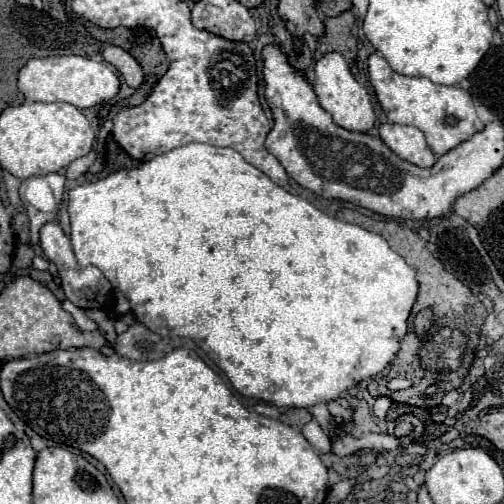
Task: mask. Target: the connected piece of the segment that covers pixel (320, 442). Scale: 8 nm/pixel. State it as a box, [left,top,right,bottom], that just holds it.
[302,420,332,454]

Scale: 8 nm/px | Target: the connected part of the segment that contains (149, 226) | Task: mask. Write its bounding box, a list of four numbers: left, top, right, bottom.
[68,144,418,408]

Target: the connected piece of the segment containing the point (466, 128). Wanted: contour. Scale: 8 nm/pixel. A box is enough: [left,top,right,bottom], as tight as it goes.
[368,54,484,156]

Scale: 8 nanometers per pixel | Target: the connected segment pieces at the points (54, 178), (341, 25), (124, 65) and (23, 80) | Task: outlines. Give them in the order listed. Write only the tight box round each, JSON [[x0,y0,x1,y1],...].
[[46,174,66,198],[314,10,356,64],[102,46,142,88],[18,56,120,110]]

